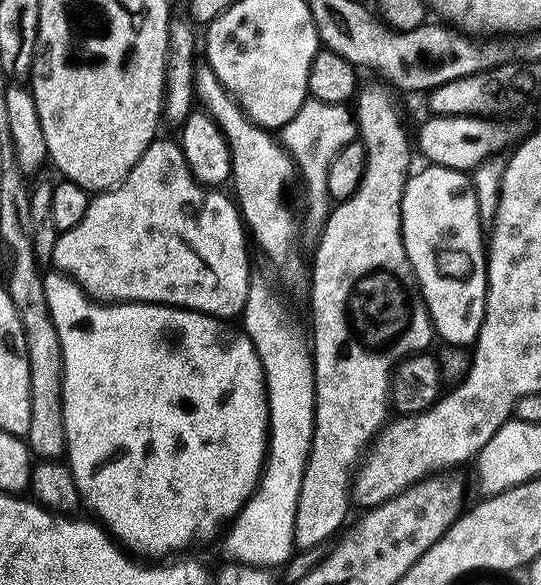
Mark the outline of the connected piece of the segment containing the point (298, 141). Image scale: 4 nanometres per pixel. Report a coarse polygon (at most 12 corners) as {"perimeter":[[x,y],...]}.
{"perimeter":[[311,96],[279,141],[323,227],[330,164],[357,134],[353,111]]}

